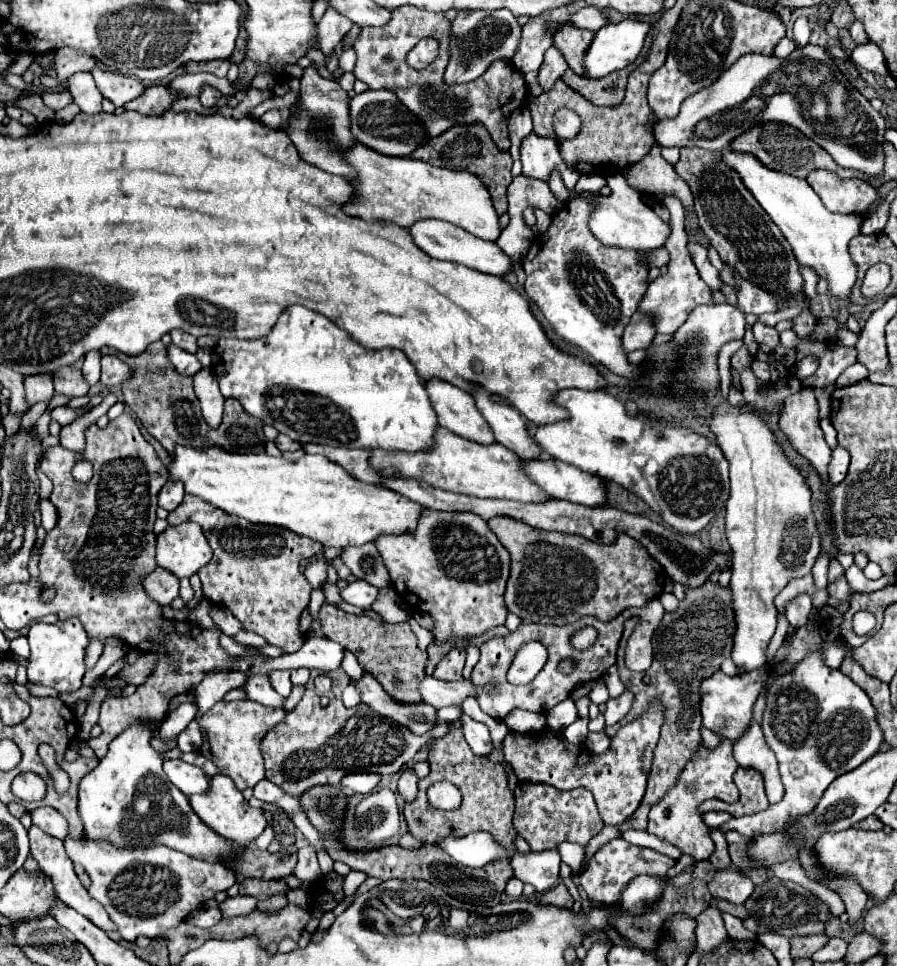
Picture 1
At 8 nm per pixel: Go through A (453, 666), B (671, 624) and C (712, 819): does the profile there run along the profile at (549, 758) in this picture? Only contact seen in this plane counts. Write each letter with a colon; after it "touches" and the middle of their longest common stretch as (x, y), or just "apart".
A: apart
B: touches (652, 761)
C: apart

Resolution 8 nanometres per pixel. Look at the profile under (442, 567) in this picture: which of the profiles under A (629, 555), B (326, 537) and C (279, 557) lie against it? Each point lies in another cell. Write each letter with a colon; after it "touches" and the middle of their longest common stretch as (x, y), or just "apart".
A: touches (509, 562)
B: touches (402, 532)
C: apart

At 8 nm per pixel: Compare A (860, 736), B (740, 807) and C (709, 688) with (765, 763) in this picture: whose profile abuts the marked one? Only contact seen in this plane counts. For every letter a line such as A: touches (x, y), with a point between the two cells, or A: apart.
A: touches (776, 763)
B: touches (762, 779)
C: touches (743, 733)

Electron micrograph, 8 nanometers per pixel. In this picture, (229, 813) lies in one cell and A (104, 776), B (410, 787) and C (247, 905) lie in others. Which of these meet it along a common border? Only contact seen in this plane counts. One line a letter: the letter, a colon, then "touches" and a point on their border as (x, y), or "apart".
A: touches (211, 827)
B: apart
C: apart

